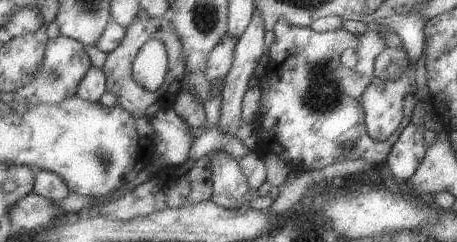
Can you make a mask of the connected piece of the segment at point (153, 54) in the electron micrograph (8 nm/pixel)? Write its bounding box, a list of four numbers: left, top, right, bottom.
[132,39,169,91]

